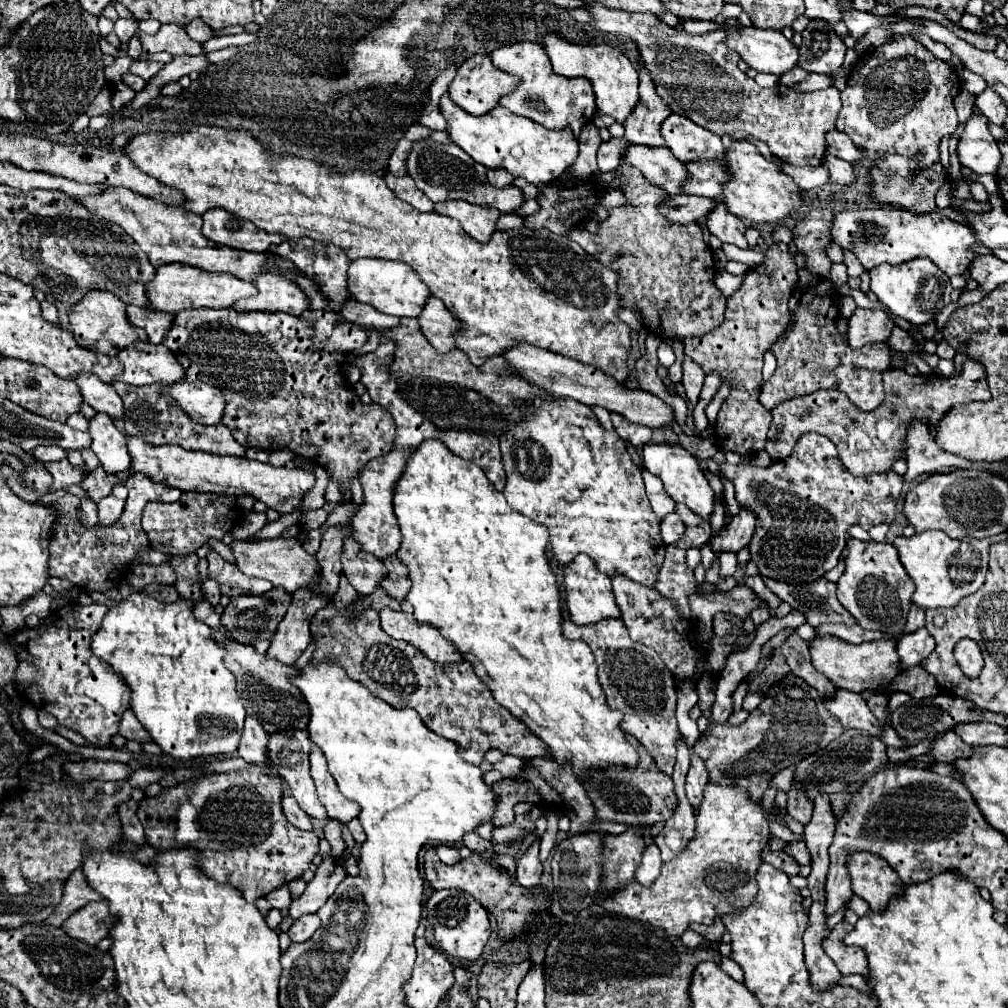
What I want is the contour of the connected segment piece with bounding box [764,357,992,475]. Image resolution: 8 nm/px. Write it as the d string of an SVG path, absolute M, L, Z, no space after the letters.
M966 359L962 371L952 377L942 375L908 375L904 369L888 367L882 373L886 399L874 411L862 411L850 399L836 391L816 391L810 395L798 395L794 399L778 403L772 413L772 425L766 439L766 451L774 461L786 459L796 441L806 433L820 433L832 439L838 453L842 455L842 463L852 475L878 473L892 467L898 457L898 451L906 437L906 423L912 419L920 419L922 423L938 423L938 419L954 405L972 403L972 401L988 401L992 399L986 369L976 359Z

